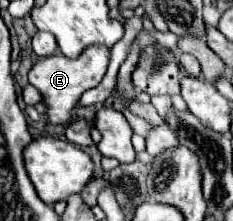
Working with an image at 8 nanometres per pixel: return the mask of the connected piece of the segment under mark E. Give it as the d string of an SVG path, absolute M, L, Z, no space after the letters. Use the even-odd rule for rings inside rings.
M88 47L80 59L68 59L64 55L52 55L52 59L38 59L38 63L30 69L28 81L40 91L42 101L46 103L48 123L50 125L68 125L72 121L72 111L80 101L82 93L100 85L102 77L106 75L110 51L104 47Z

